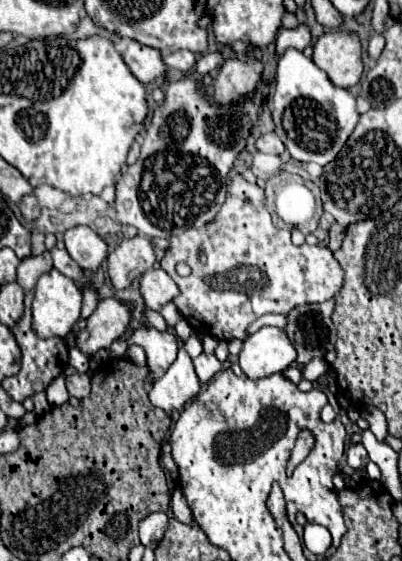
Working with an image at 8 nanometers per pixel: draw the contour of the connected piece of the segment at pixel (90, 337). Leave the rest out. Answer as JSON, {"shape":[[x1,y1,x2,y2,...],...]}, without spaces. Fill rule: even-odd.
{"shape":[[114,297,100,299,94,313,86,321,86,329,78,333,78,349,86,355,94,355,98,349,106,349,112,341,120,339,132,319,132,303,118,301]]}

